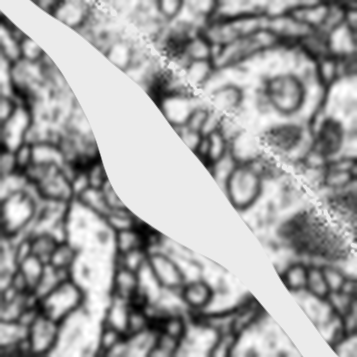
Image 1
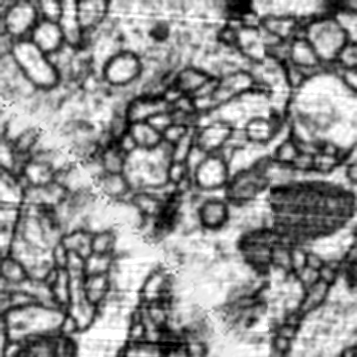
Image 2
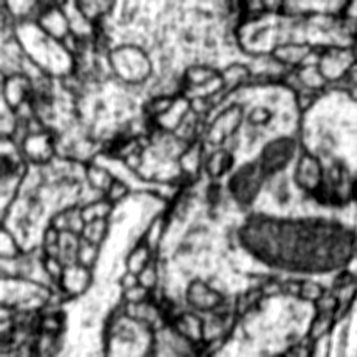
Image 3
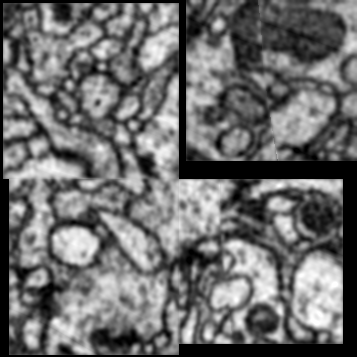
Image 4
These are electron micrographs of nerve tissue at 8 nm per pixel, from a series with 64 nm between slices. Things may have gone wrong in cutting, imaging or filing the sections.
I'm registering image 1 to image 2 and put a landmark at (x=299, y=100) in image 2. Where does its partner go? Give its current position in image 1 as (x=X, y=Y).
(x=329, y=109)

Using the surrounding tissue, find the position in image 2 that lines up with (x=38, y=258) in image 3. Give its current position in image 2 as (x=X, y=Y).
(x=52, y=283)

